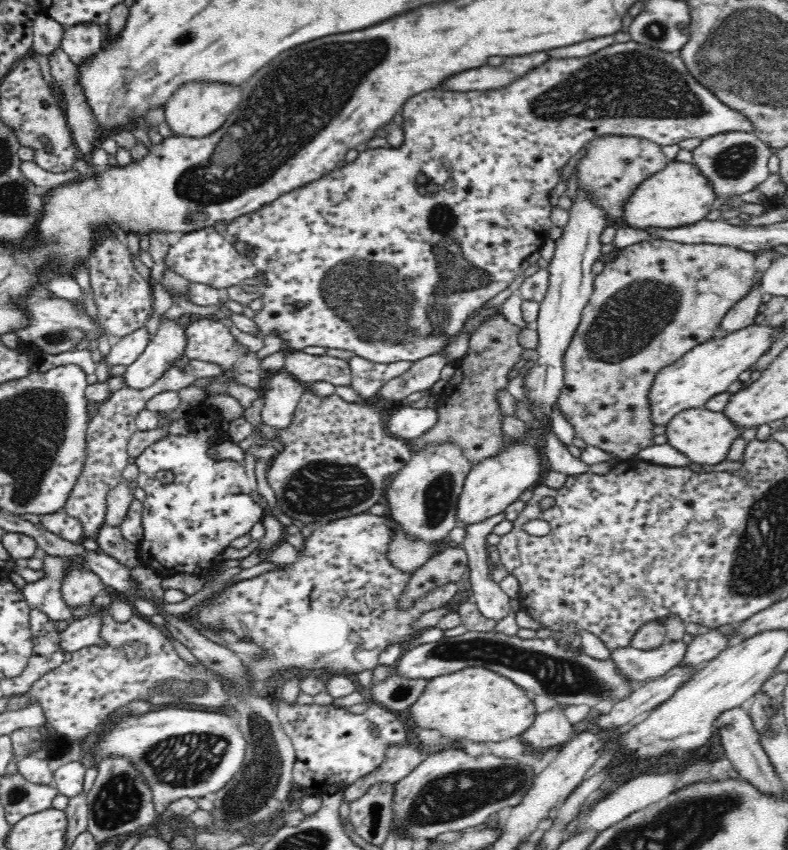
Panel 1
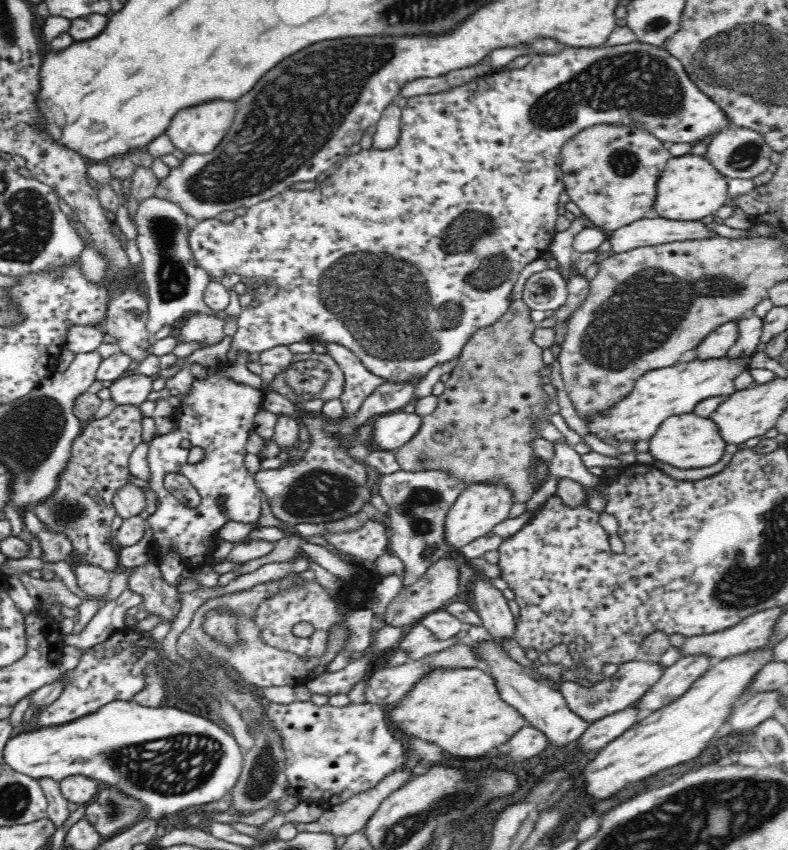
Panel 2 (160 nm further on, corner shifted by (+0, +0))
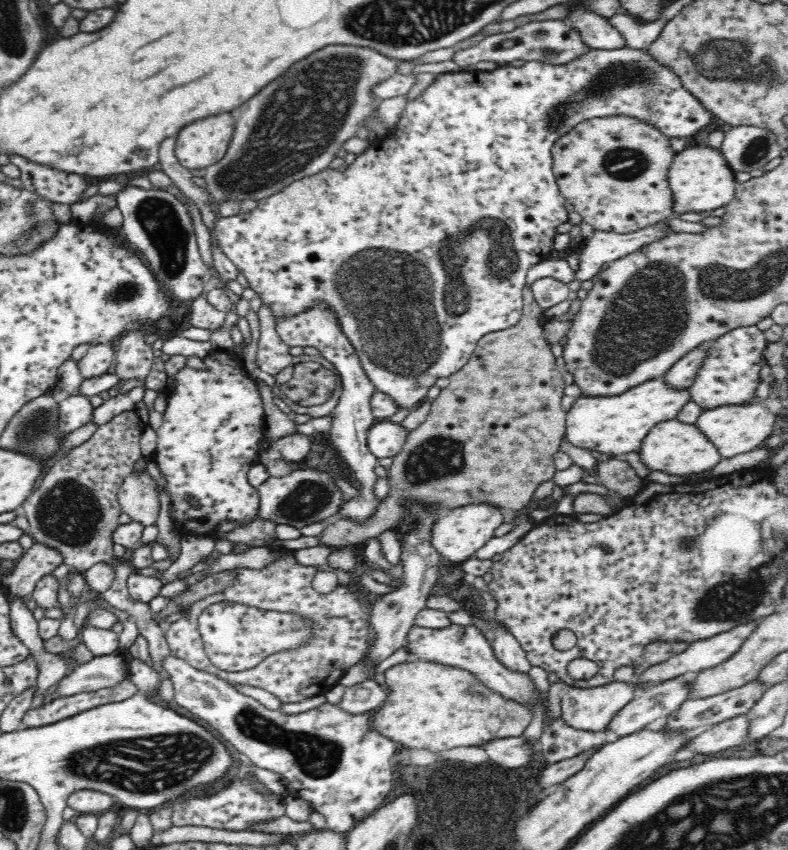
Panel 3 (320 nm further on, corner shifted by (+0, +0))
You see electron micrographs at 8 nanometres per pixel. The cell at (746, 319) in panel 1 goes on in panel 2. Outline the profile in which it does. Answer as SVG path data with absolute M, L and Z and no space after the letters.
M730 321L719 326L714 332L711 332L696 348L694 359L705 361L708 359L719 359L724 357L726 350L736 342L738 338L738 323Z

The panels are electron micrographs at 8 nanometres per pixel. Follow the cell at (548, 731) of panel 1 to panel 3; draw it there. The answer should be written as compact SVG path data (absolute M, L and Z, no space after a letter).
M498 738L488 742L483 742L480 746L489 757L491 762L508 766L508 768L518 768L530 762L533 750L530 744L524 742L524 738Z

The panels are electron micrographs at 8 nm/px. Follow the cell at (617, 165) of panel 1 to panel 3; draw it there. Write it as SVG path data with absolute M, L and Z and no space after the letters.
M635 116L590 118L558 138L551 153L560 192L595 230L630 234L676 216L668 171L677 153L655 126Z

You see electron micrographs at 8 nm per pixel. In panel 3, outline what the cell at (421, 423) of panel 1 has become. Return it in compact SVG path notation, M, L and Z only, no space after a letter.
M390 421L379 422L368 430L366 444L376 458L393 458L402 450L406 435L406 429L402 425Z

